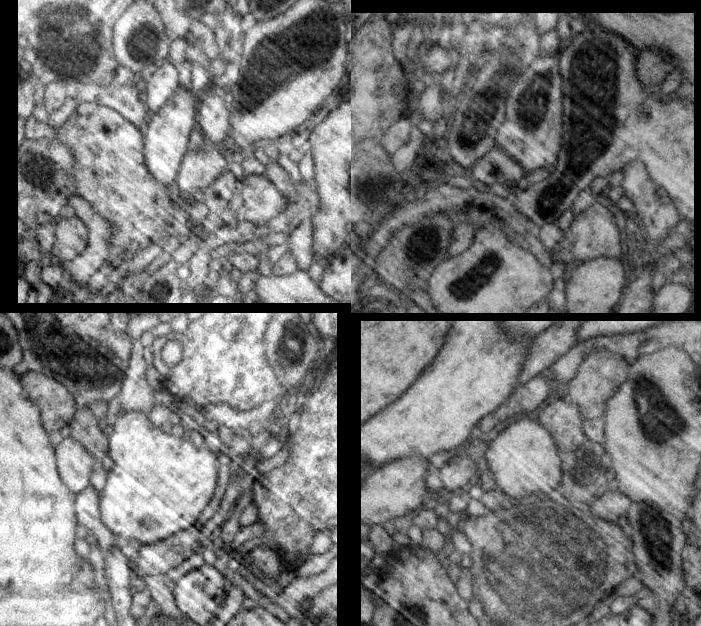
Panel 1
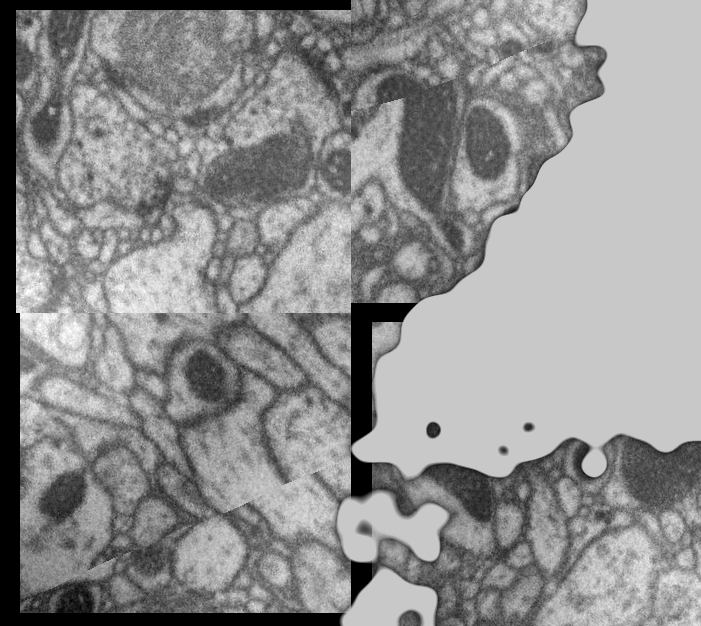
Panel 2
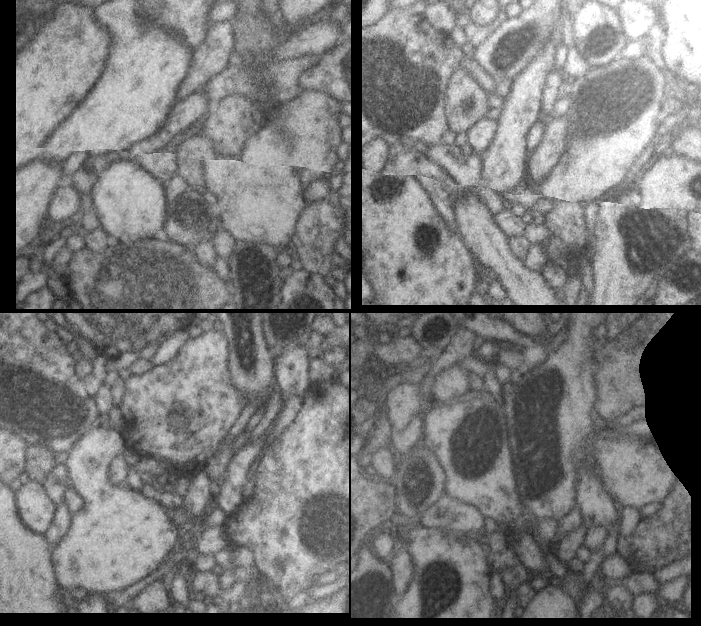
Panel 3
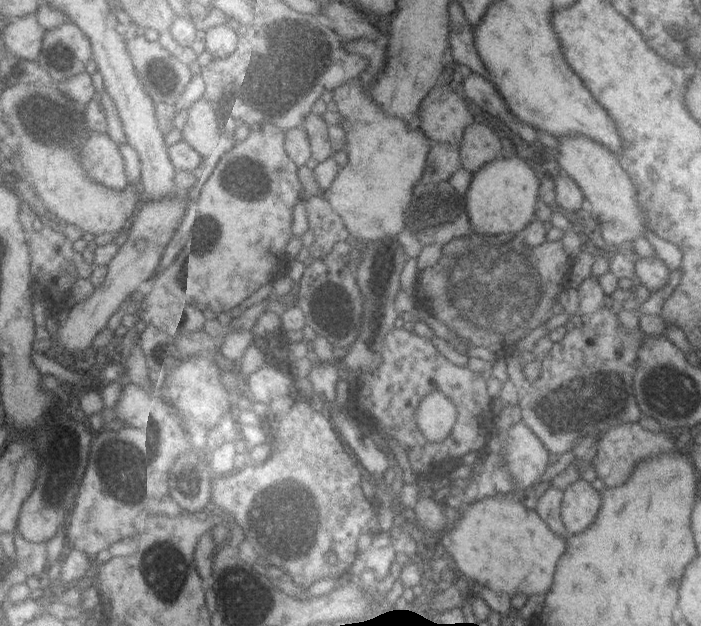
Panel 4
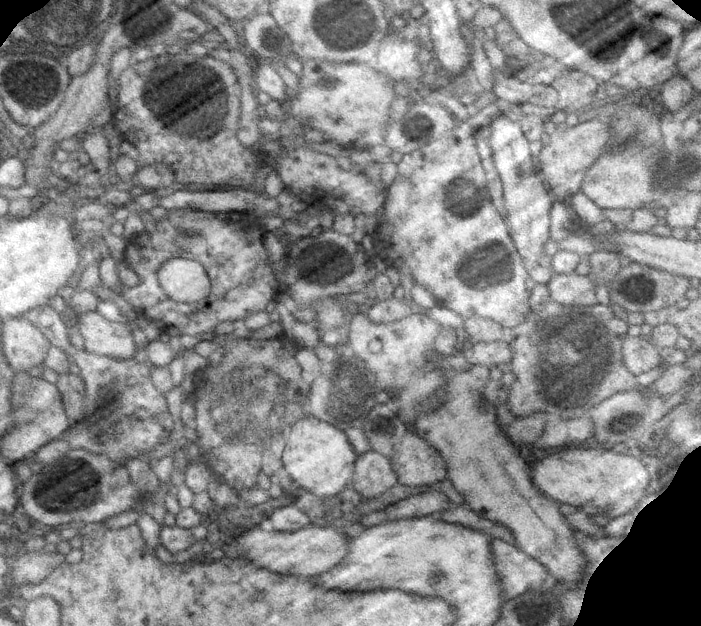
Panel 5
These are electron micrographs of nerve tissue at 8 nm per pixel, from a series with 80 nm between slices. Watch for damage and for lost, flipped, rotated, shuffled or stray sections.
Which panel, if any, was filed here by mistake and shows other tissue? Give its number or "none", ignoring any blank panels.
none

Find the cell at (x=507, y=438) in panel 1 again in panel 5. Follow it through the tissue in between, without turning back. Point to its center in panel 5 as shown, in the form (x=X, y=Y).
(x=316, y=456)

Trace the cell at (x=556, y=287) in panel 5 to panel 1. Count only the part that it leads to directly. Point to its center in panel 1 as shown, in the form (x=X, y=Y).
(x=138, y=40)

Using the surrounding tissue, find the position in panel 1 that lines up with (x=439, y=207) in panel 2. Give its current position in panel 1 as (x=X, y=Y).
(x=571, y=173)

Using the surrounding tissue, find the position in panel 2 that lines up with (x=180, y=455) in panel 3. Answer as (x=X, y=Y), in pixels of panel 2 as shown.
(x=108, y=211)

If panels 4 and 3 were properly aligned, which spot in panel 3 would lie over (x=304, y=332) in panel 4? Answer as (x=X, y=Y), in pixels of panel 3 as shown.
(x=312, y=335)

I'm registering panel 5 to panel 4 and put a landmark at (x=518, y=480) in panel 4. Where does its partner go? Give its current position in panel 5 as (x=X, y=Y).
(x=82, y=310)

